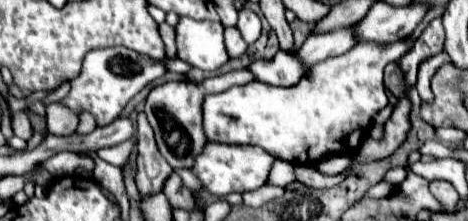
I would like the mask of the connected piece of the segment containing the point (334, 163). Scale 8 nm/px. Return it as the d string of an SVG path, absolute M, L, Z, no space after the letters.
M330 155L330 157L324 157L320 159L318 163L314 163L314 169L320 171L322 175L328 175L328 177L334 177L334 175L340 175L348 169L350 165L350 155Z

